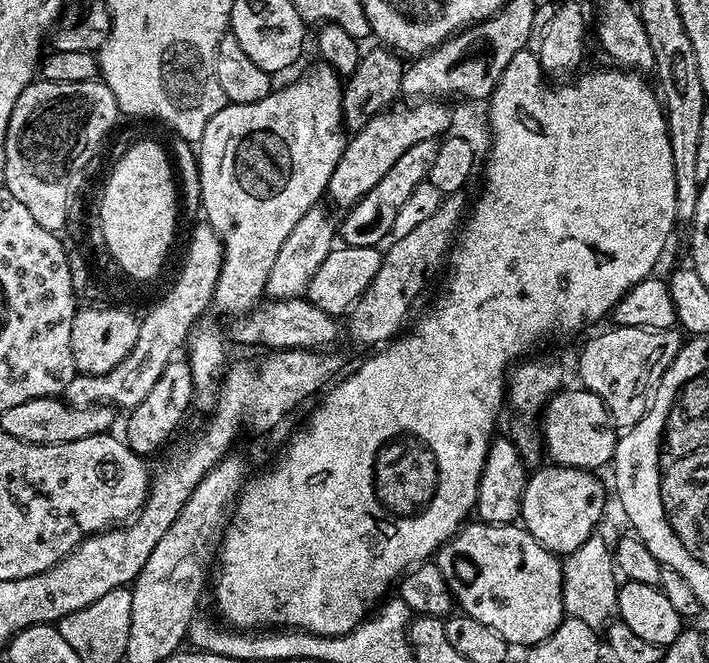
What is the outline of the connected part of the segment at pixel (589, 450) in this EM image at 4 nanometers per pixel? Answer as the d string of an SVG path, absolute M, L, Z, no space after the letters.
M575 386L567 392L561 390L548 402L548 407L542 413L542 435L546 456L551 463L561 464L567 468L586 468L589 470L600 470L600 467L611 465L613 456L616 455L616 441L618 439L617 429L612 423L606 406L598 394L588 391L583 386Z

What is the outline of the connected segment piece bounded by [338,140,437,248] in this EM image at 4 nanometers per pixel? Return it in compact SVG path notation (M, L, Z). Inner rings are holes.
M436 140L418 142L418 146L410 146L410 150L406 150L406 154L402 154L402 158L398 158L398 162L390 166L390 170L386 170L386 178L382 178L382 182L378 182L374 190L367 192L361 200L356 201L345 211L348 213L344 216L344 225L340 224L338 228L339 235L341 237L344 235L345 245L375 248L383 245L391 237L394 217L398 214L398 210L402 210L406 198L414 194L414 186L425 183L428 165L434 162L436 146Z

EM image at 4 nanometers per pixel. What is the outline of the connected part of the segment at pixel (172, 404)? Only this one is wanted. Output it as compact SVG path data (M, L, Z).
M174 358L162 370L162 376L150 389L150 394L142 398L138 406L134 406L127 413L128 425L122 431L122 439L131 452L145 458L151 457L151 452L156 452L163 446L164 442L171 436L172 431L184 420L184 415L194 404L192 371L187 359Z

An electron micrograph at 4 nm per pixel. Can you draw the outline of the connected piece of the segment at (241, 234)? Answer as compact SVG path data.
M320 62L317 65L309 76L285 88L277 87L258 102L225 103L224 108L206 122L206 130L198 141L203 219L216 231L224 245L222 270L218 274L212 299L215 307L229 308L232 314L247 312L265 295L267 278L278 257L278 250L308 208L321 203L334 174L334 166L338 166L344 153L346 129L342 114L342 77L329 64Z

